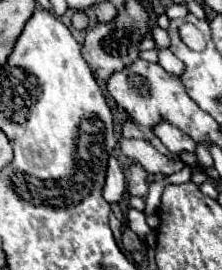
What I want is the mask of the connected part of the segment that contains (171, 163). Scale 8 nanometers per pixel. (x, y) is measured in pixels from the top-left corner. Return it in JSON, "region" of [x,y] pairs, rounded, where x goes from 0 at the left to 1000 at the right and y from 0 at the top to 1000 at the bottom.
{"region":[[[550,511],[541,519],[541,548],[550,563],[613,607],[631,607],[667,644],[784,644],[802,630],[829,622],[829,600],[802,585],[766,585],[721,570],[694,541],[676,541],[649,519],[604,519],[604,511]]]}

